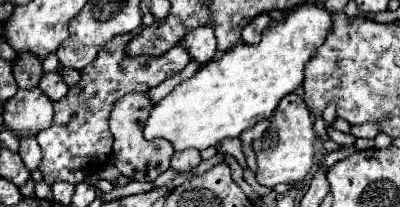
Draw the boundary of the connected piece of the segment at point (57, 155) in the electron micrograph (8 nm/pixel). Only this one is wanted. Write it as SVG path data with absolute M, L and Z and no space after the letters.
M106 43L96 61L82 69L80 83L72 87L64 99L54 103L54 123L38 133L38 145L42 147L42 163L38 169L48 185L56 181L86 181L98 173L112 157L112 133L108 129L112 105L126 93L156 87L190 63L188 49L180 43L160 57L128 55L122 51L126 45L128 43Z

